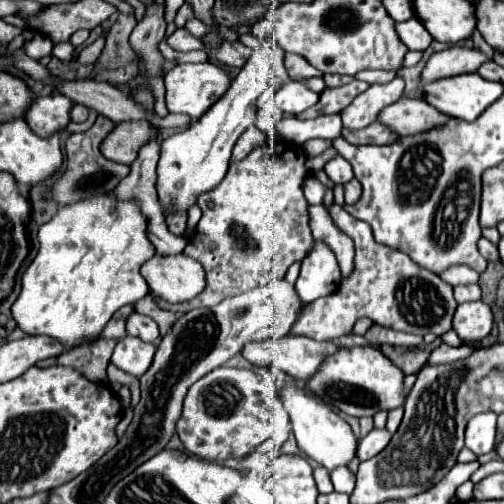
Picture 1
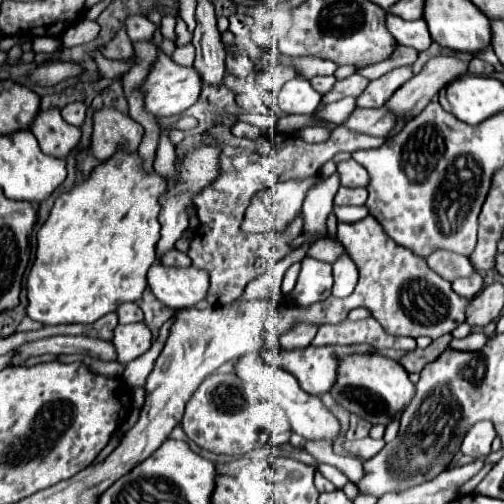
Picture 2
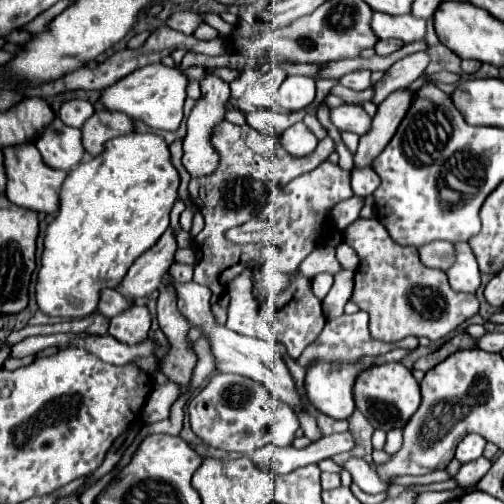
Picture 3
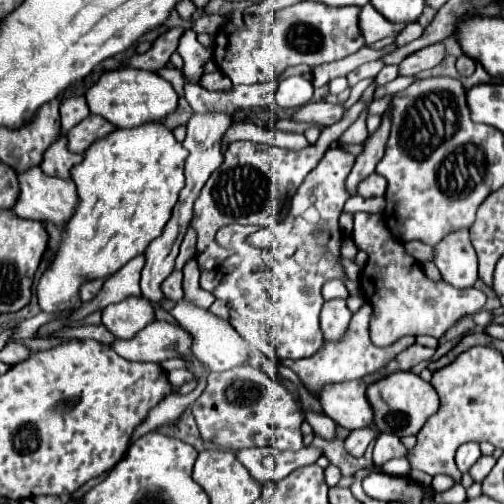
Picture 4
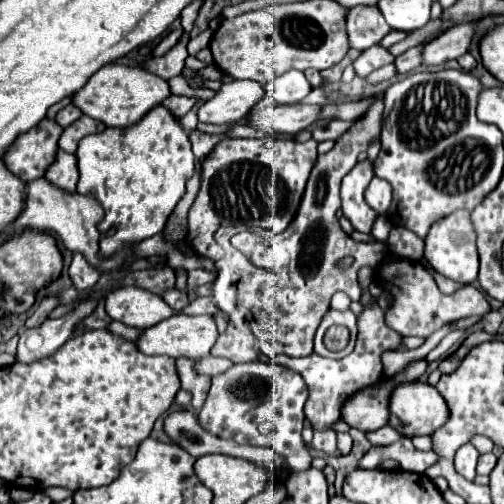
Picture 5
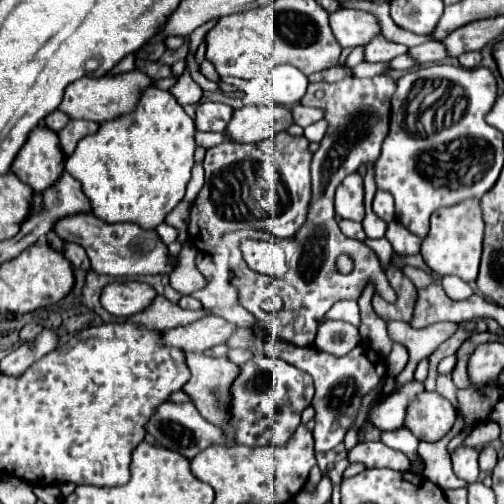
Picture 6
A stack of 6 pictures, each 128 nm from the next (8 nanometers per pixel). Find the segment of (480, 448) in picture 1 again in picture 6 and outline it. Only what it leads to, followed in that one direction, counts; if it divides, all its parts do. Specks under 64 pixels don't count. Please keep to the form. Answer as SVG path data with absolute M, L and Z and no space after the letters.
M460 446L452 452L452 466L454 474L466 482L476 482L478 478L478 452L468 446Z

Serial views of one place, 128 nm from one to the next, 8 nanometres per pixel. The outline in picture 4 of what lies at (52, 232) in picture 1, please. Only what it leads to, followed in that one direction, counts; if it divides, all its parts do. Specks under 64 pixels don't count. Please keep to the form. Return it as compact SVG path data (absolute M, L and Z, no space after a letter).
M148 122L138 128L116 128L108 136L90 144L84 152L84 160L72 168L72 180L76 184L80 202L76 214L64 228L62 244L56 260L50 264L46 274L40 278L36 294L40 310L56 312L68 306L80 306L78 288L84 280L106 278L118 272L128 260L142 254L146 246L160 236L164 224L168 222L174 204L178 202L178 192L184 188L184 160L188 150L174 138L162 122Z

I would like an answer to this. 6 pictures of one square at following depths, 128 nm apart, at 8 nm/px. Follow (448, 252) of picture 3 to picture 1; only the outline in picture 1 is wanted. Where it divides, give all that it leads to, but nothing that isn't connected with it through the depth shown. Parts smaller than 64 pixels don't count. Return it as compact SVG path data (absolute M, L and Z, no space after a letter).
M452 266L452 268L446 268L444 272L440 272L440 278L444 282L448 282L450 286L472 284L472 282L478 282L478 272L468 266Z

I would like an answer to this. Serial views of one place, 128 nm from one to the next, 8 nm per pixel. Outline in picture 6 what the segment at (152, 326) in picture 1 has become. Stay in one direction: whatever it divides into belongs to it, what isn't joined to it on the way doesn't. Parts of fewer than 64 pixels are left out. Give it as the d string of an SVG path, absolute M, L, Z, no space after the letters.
M64 242L64 256L72 262L74 268L90 270L90 262L88 262L86 250L80 244L76 244L76 242Z

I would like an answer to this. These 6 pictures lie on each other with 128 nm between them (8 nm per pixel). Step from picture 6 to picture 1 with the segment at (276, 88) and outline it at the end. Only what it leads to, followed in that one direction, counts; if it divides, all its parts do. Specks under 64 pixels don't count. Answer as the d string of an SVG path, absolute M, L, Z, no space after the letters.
M288 82L280 88L280 92L276 92L276 104L288 116L298 116L300 112L314 106L318 98L320 96L302 82Z

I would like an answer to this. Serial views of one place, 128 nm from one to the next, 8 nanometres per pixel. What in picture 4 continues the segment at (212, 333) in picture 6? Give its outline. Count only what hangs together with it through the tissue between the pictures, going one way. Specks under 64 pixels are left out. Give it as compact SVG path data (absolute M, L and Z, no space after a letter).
M156 320L132 340L116 340L112 350L126 360L164 362L176 356L192 356L192 336L180 324Z

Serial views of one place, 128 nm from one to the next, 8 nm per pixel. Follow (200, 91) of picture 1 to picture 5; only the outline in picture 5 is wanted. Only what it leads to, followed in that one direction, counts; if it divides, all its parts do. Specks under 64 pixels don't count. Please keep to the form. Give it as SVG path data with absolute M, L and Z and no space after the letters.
M110 64L94 72L88 82L72 94L72 104L80 108L90 118L104 122L106 126L130 126L140 120L150 108L162 104L170 94L168 82L156 74L150 74L142 68L132 68L124 64Z

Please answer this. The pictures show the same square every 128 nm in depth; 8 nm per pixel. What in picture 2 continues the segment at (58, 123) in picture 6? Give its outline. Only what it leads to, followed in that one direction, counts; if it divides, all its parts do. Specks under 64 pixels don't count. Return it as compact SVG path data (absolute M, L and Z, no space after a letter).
M70 102L60 110L62 118L72 126L82 126L86 118L86 104L84 102Z

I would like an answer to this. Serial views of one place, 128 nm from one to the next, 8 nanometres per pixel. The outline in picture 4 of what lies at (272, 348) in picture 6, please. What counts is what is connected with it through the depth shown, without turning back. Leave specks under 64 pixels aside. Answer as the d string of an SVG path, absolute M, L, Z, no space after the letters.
M362 304L362 308L352 316L350 322L350 330L346 332L344 340L340 344L324 344L314 356L310 358L302 358L302 360L282 360L284 366L288 366L290 370L294 370L302 384L306 386L306 390L310 394L314 394L316 398L320 396L320 392L328 386L328 384L340 384L340 382L348 382L348 380L360 380L372 372L378 372L380 368L384 368L384 364L388 364L388 360L394 360L396 354L400 354L404 348L412 346L416 342L414 336L404 336L400 340L396 340L396 344L390 344L388 348L376 348L376 344L372 344L370 336L368 336L368 324L370 324L370 316L372 316L372 304Z

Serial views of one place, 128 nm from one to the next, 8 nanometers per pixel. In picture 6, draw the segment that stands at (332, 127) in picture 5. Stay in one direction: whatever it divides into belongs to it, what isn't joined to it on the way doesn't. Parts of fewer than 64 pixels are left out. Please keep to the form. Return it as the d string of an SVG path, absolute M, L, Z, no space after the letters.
M318 120L318 122L314 122L314 124L310 124L310 126L304 128L304 136L310 142L320 142L324 134L326 134L326 122L324 120Z

